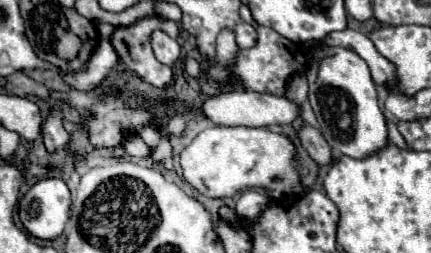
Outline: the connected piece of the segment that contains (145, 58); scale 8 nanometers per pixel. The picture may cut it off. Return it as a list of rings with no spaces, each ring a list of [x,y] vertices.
[[[162,17],[142,19],[130,27],[118,27],[112,35],[112,45],[120,59],[138,73],[140,79],[154,87],[166,87],[172,81],[172,69],[162,65],[152,51],[150,37],[154,29],[178,35],[178,25]]]

